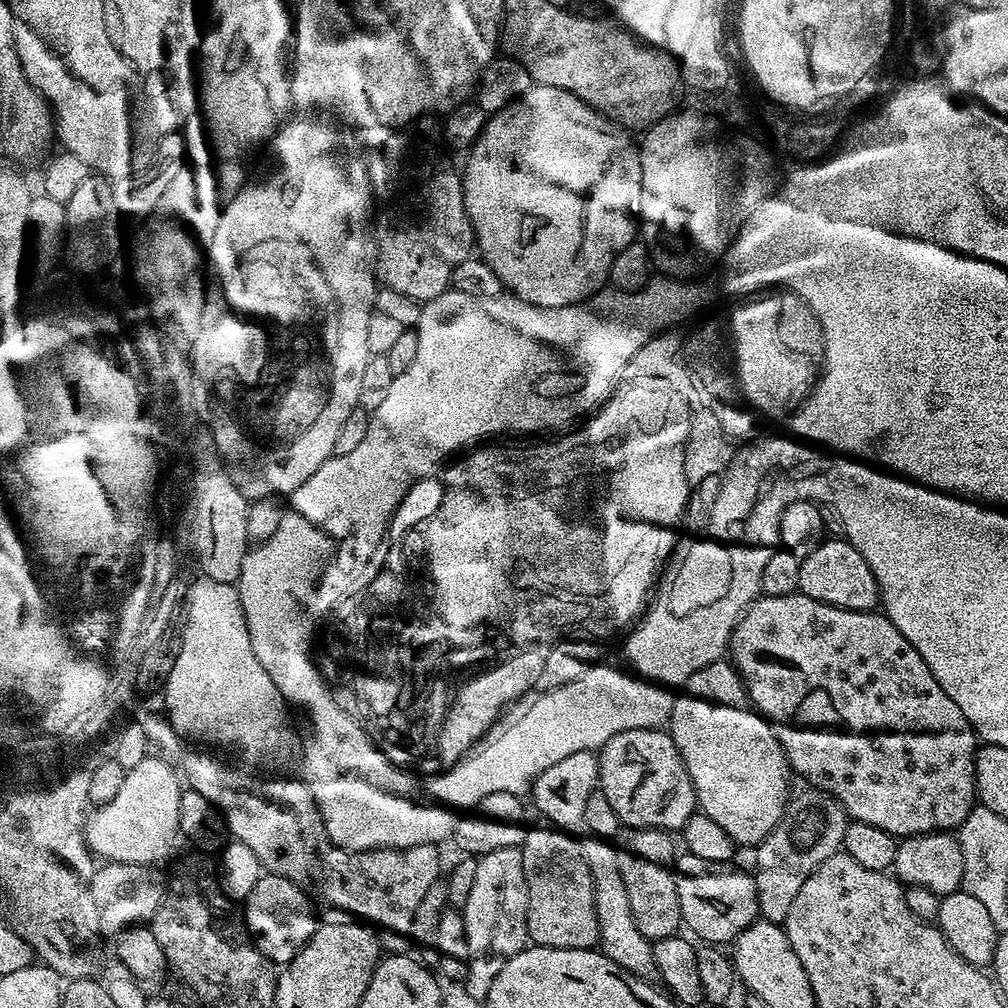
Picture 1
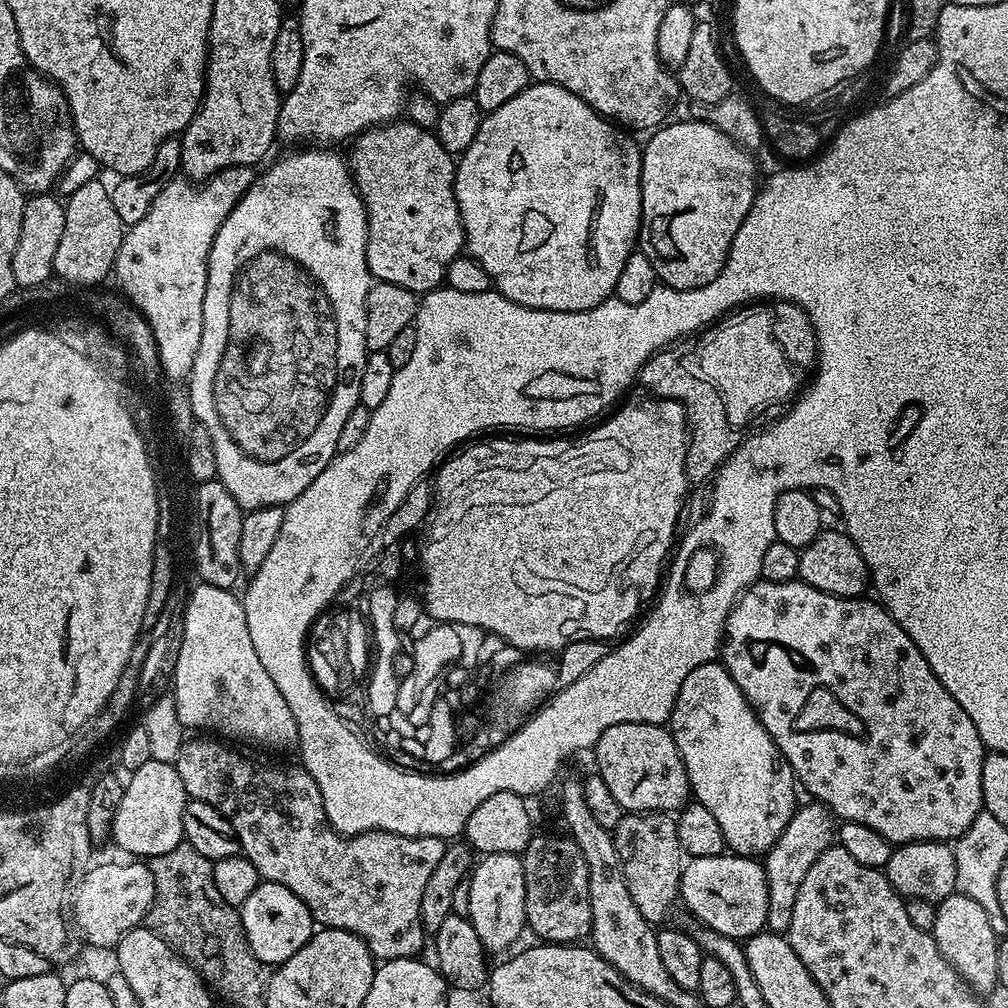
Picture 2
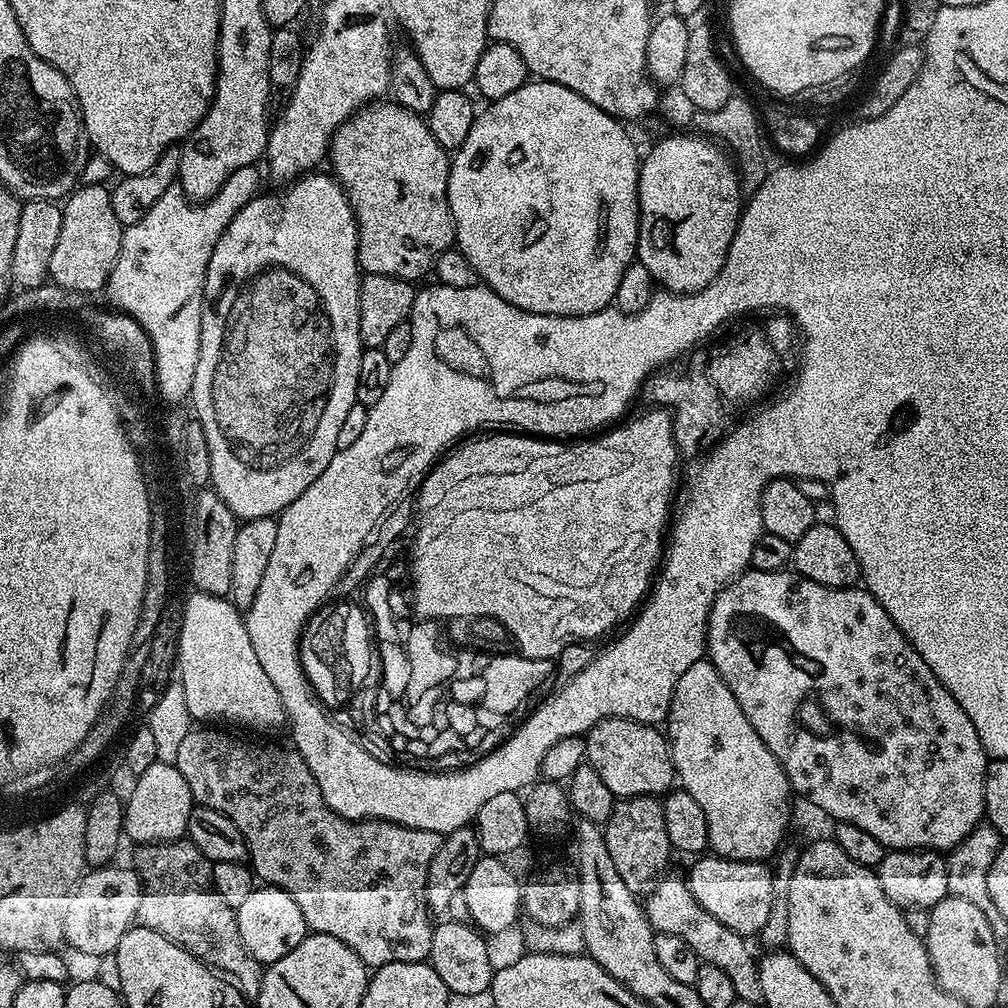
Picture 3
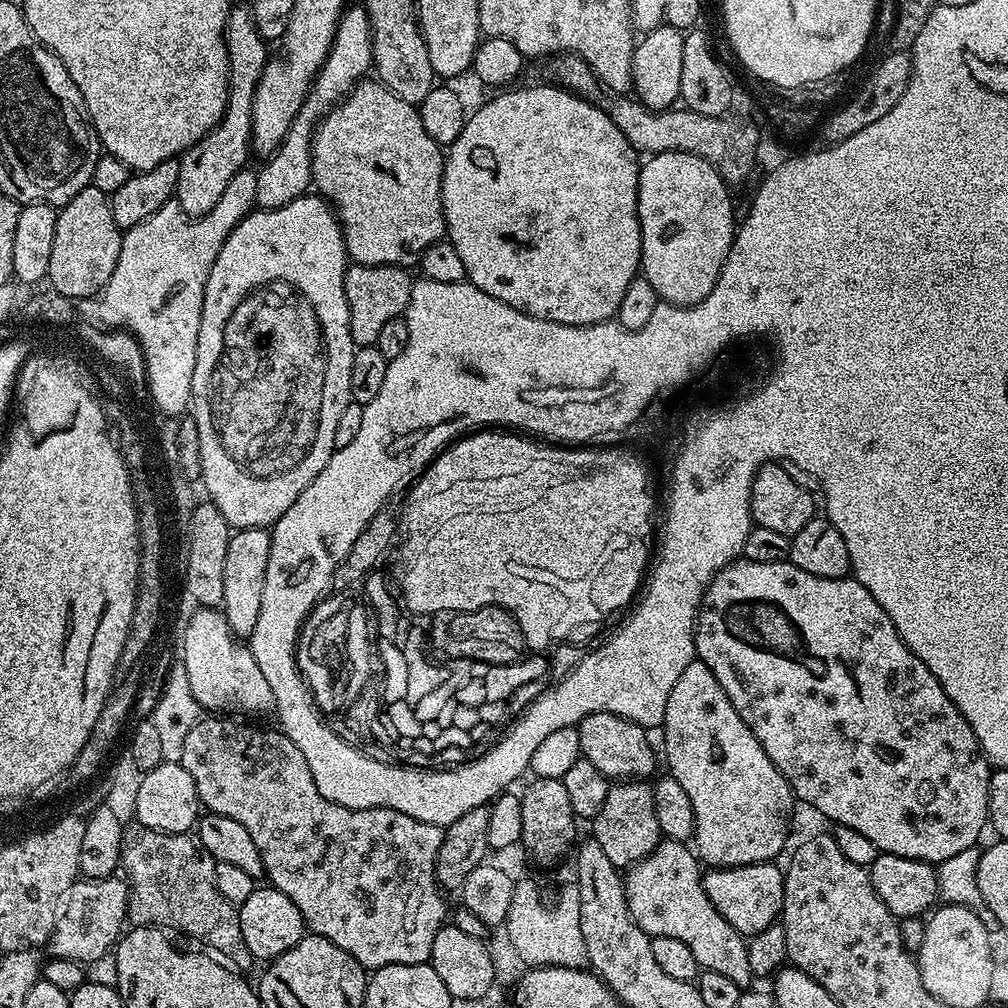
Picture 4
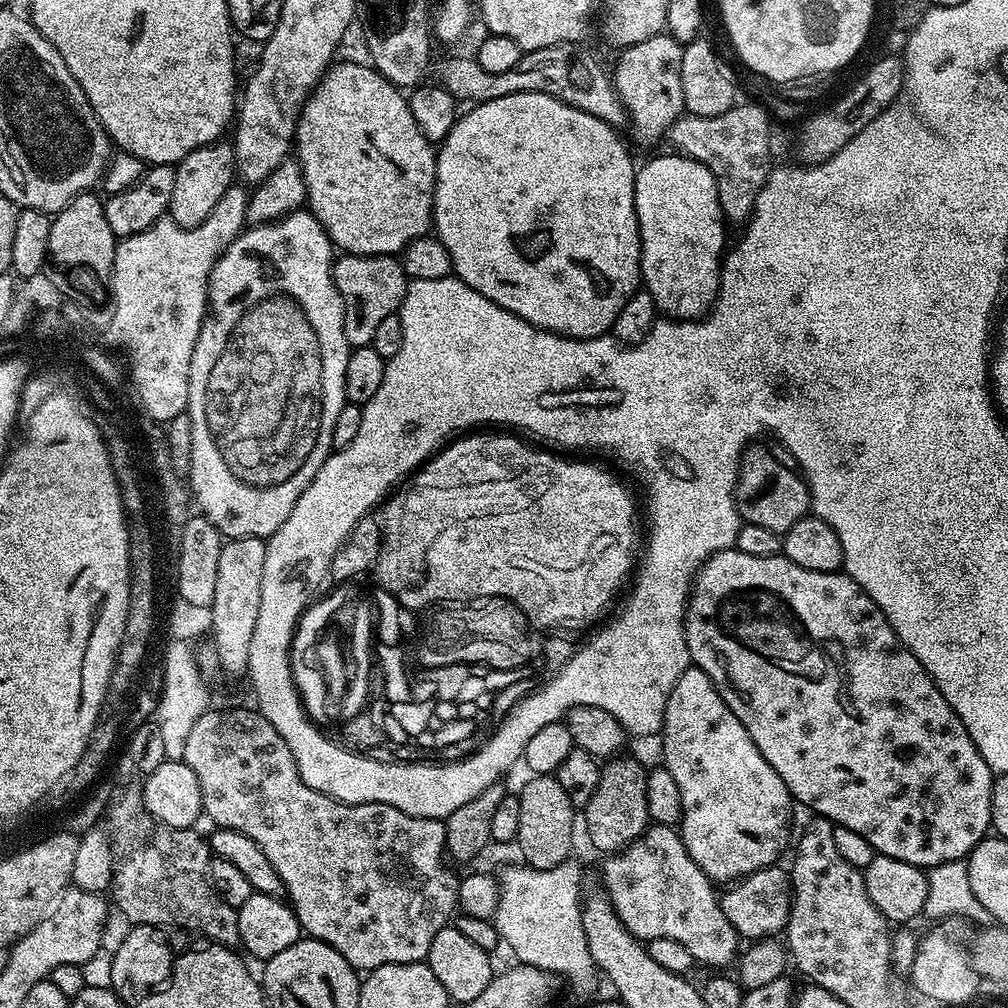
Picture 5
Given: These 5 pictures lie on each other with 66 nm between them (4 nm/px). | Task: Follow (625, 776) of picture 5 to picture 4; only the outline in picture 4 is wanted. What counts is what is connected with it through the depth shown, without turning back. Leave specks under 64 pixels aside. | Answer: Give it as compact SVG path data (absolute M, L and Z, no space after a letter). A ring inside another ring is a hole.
M616 782L611 785L598 810L595 820L591 821L591 839L602 846L602 851L618 870L627 870L646 858L659 846L662 839L658 818L654 814L654 794L648 782Z

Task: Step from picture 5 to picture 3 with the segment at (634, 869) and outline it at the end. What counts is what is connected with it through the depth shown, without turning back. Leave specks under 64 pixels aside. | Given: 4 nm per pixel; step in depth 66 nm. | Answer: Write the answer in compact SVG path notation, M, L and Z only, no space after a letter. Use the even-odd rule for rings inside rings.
M667 876L657 880L650 894L643 897L642 907L648 923L656 932L675 934L677 938L682 938L694 949L694 954L698 954L701 962L718 966L718 970L725 972L730 982L734 982L737 1000L745 1000L753 1006L759 1005L764 995L760 985L758 960L755 955L752 957L748 949L749 941L734 930L722 926L714 914L706 914L706 910L698 906L698 898L694 898L689 890L687 879Z

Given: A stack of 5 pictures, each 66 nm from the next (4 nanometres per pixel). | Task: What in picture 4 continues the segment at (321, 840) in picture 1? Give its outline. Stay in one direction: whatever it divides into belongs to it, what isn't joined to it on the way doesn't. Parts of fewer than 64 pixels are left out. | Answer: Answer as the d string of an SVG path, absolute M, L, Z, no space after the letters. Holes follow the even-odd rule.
M212 714L209 718L202 718L186 734L186 742L182 746L182 758L180 764L194 778L194 786L198 790L198 798L201 805L208 812L222 814L226 818L234 818L234 822L240 823L250 833L254 846L258 846L258 854L262 854L262 866L264 876L271 887L277 888L298 910L304 919L304 927L311 935L321 936L334 946L346 950L366 970L385 968L391 964L427 964L432 958L434 946L434 934L444 927L446 923L446 908L444 912L444 896L439 884L436 882L436 859L438 850L444 841L444 828L439 824L422 822L418 818L410 818L410 814L402 814L393 808L347 808L341 804L330 802L318 794L318 786L314 786L310 766L306 766L306 758L296 751L294 742L286 738L279 730L271 732L268 728L259 728L256 724L239 724L239 719L225 718L220 714Z

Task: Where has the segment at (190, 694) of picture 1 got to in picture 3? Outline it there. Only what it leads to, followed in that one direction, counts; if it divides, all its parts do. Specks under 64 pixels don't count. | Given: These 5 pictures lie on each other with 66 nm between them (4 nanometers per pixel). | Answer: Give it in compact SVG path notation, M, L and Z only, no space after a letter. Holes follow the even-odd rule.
M193 591L183 601L178 649L178 683L186 694L186 710L196 722L220 722L241 724L244 728L284 728L286 717L274 682L270 682L266 670L254 654L254 642L250 642L248 625L241 609L231 599Z

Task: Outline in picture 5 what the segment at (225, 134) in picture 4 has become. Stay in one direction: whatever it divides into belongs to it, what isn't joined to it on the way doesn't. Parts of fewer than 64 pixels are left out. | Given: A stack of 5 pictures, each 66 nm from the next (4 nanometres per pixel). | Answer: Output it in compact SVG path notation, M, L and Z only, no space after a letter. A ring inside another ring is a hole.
M217 142L202 146L198 150L190 150L190 154L186 154L186 158L182 158L175 165L175 169L174 190L170 193L167 215L183 228L202 226L202 222L210 218L214 206L218 206L222 194L226 194L226 190L233 187L237 179L236 155L232 145L228 142Z

